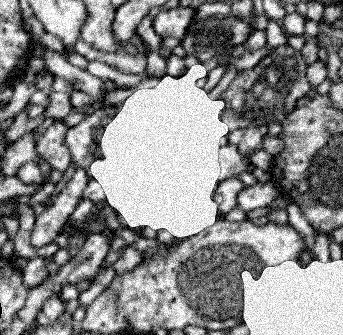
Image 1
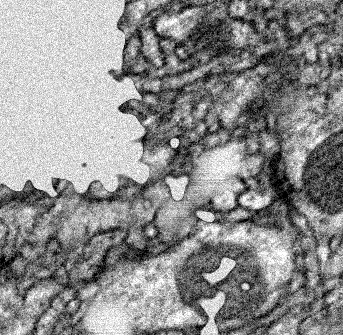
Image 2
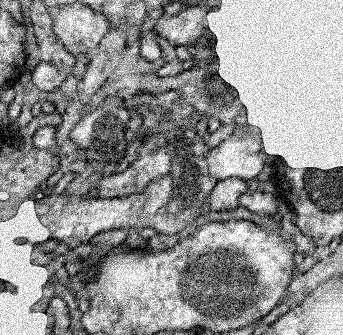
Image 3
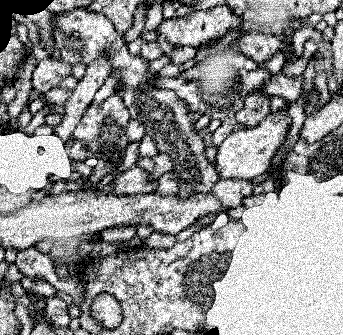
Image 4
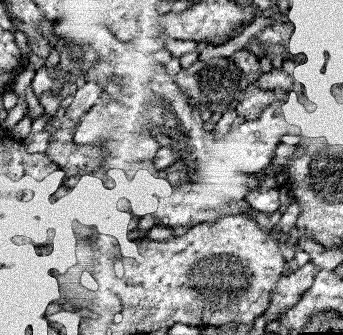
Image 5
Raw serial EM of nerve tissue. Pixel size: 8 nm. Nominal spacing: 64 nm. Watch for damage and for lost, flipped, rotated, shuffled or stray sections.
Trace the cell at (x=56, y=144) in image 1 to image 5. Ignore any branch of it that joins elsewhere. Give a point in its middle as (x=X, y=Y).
(x=36, y=142)

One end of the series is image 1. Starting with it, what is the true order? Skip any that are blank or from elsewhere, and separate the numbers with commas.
1, 2, 3, 4, 5

